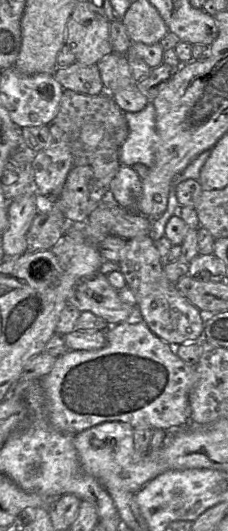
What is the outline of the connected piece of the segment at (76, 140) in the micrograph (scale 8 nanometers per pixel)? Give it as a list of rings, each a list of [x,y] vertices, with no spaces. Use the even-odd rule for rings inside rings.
[[[64,90],[53,123],[55,123],[70,139],[73,166],[89,166],[92,164],[92,153],[96,149],[120,149],[129,131],[125,113],[115,103],[112,96],[106,92],[102,92],[98,95],[87,95],[72,90]],[[88,123],[99,125],[105,129],[105,135],[97,147],[88,147],[81,142],[81,130],[84,125]]]

